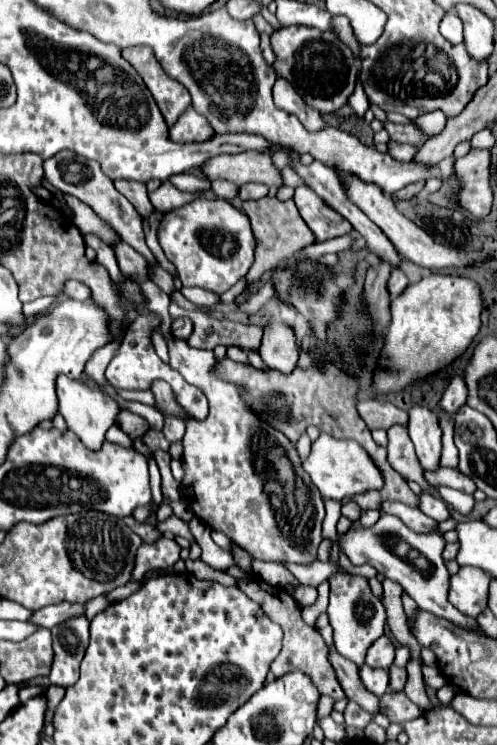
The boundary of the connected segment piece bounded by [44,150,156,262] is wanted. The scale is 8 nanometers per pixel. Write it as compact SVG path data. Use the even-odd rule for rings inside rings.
M60 152L56 154L54 158L48 158L44 162L44 176L46 180L56 188L60 190L62 194L72 194L76 198L80 198L84 204L88 204L106 224L110 224L118 234L120 238L124 238L124 242L128 242L134 250L138 250L146 262L156 262L154 254L150 252L150 248L146 246L146 240L144 240L144 230L142 230L142 216L136 212L136 208L114 188L112 180L106 178L106 174L102 172L100 164L98 162L90 162L88 158L84 156L78 156L74 152ZM90 166L92 166L92 174L90 174Z

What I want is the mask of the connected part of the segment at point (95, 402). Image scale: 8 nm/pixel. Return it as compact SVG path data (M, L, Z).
M60 378L56 380L56 392L60 400L60 414L64 416L68 428L78 434L78 438L88 446L90 450L100 450L108 428L116 422L116 416L120 412L118 402L104 390L90 390L82 382L72 382L70 378Z

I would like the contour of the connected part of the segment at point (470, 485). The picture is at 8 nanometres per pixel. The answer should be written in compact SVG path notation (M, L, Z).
M442 468L440 472L426 472L424 478L432 488L448 486L448 488L454 488L454 490L460 490L466 494L474 494L474 490L476 490L474 482L468 476L460 474L456 468Z

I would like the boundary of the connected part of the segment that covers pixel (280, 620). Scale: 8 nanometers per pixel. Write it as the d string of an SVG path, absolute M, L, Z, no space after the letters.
M234 546L234 548L232 548L232 554L234 554L238 566L250 574L248 580L240 580L240 582L238 582L238 588L240 588L248 598L252 598L252 600L264 610L264 614L268 614L268 618L270 618L272 622L276 622L276 624L284 630L282 650L280 650L280 654L276 656L276 660L270 664L270 670L274 672L274 676L288 674L288 670L300 668L300 670L304 670L306 674L312 674L312 678L314 678L316 688L320 690L320 694L328 694L328 696L332 696L334 700L344 698L344 690L342 690L342 686L340 686L340 682L338 682L338 678L336 678L336 672L332 670L332 664L328 662L328 646L326 646L324 638L320 636L320 632L318 632L314 626L308 626L308 624L302 620L302 616L300 616L300 606L292 600L292 596L290 596L284 588L270 586L270 584L266 584L264 580L258 580L258 578L252 576L252 568L250 568L252 556L250 556L244 548Z

